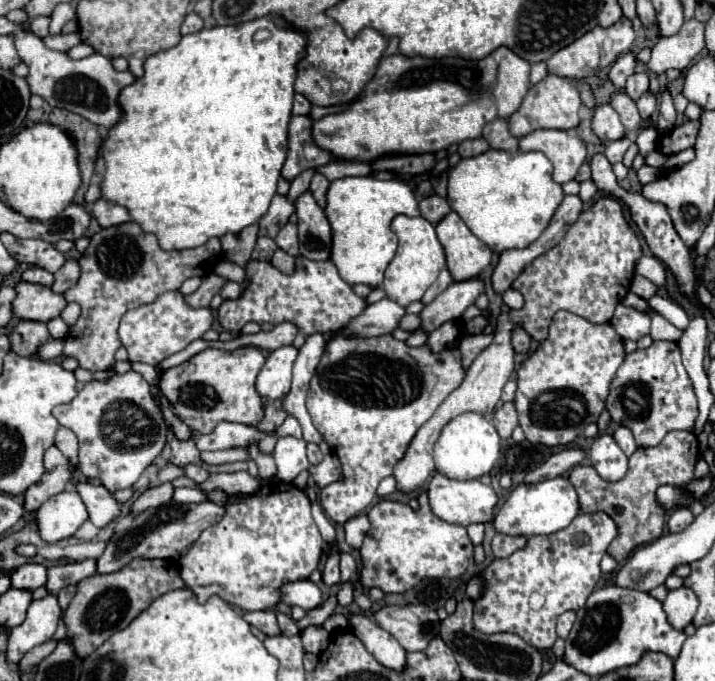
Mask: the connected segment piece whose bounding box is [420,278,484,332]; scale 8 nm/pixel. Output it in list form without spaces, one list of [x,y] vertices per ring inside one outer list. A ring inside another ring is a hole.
[[[470,278],[462,282],[452,282],[442,294],[438,294],[430,304],[422,310],[422,328],[432,332],[440,324],[448,320],[456,320],[462,312],[476,302],[476,298],[484,292],[484,282],[480,278]]]

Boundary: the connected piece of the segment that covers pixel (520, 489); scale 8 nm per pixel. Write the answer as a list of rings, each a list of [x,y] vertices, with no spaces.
[[[556,476],[536,484],[520,484],[512,490],[508,500],[502,504],[494,518],[494,528],[510,536],[534,536],[534,534],[554,534],[564,530],[580,514],[580,502],[576,488],[566,476]]]

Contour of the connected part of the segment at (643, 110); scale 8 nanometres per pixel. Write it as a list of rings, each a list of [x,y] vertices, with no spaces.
[[[646,92],[644,96],[640,96],[640,100],[636,102],[636,106],[638,106],[638,110],[640,110],[640,116],[646,120],[646,118],[650,118],[650,116],[656,112],[656,108],[658,108],[658,98],[656,98],[652,92]]]

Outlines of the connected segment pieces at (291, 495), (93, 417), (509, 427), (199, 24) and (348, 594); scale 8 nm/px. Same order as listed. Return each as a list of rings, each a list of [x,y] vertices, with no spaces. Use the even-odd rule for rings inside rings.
[[[266,482],[254,494],[238,502],[228,502],[230,496],[224,490],[208,492],[208,500],[224,506],[226,514],[218,524],[206,528],[206,532],[202,532],[202,536],[190,546],[186,556],[180,558],[182,580],[186,582],[186,588],[196,594],[200,604],[216,594],[242,610],[270,610],[270,604],[280,600],[278,590],[284,582],[306,580],[316,570],[322,554],[322,536],[310,514],[310,500],[304,490],[286,482]]]
[[[134,370],[126,374],[118,374],[114,376],[114,380],[108,382],[98,382],[98,380],[88,382],[72,402],[56,406],[52,414],[62,426],[70,428],[78,436],[80,472],[86,478],[100,478],[110,492],[134,486],[142,470],[150,464],[154,456],[162,452],[166,444],[168,426],[162,420],[162,414],[150,396],[148,382]],[[116,432],[138,434],[144,438],[144,442],[140,446],[120,448],[120,440]]]
[[[504,402],[496,412],[494,412],[494,426],[500,434],[500,438],[510,438],[512,430],[518,426],[518,418],[516,418],[516,408],[512,402]]]
[[[190,12],[182,22],[182,34],[192,34],[192,32],[198,32],[202,28],[204,28],[204,20],[196,12]]]
[[[344,582],[344,584],[340,584],[340,590],[338,590],[338,594],[336,594],[340,606],[348,606],[348,604],[352,602],[352,598],[354,598],[354,588],[356,588],[354,582]]]

